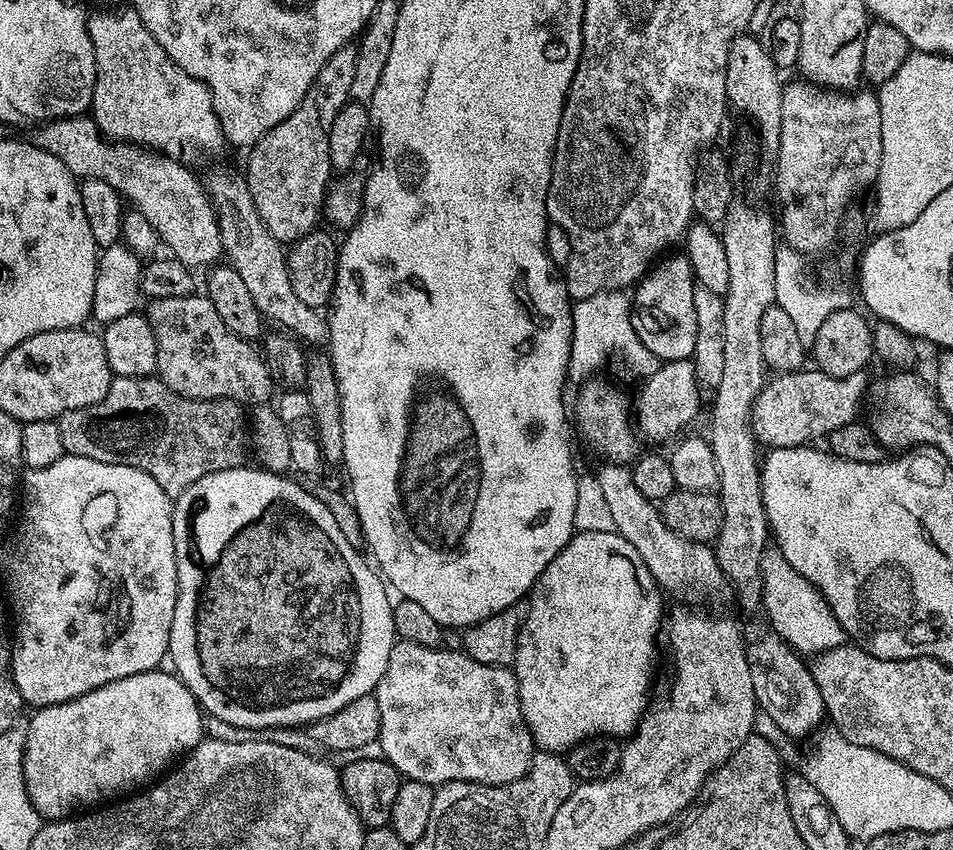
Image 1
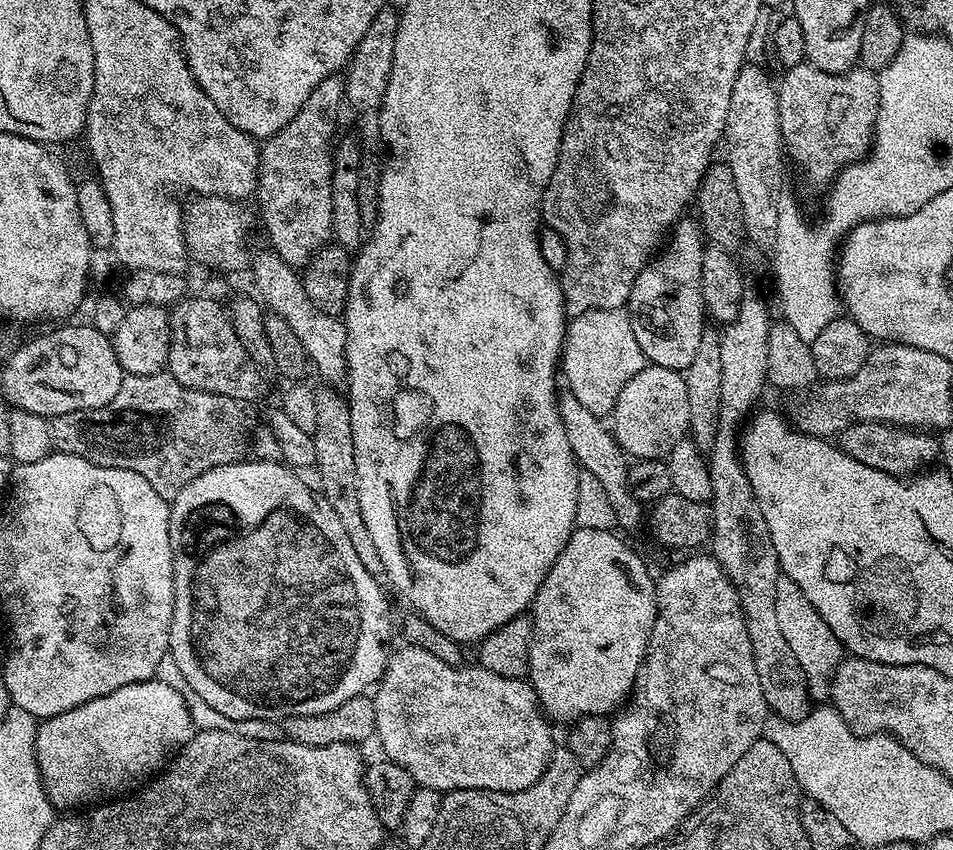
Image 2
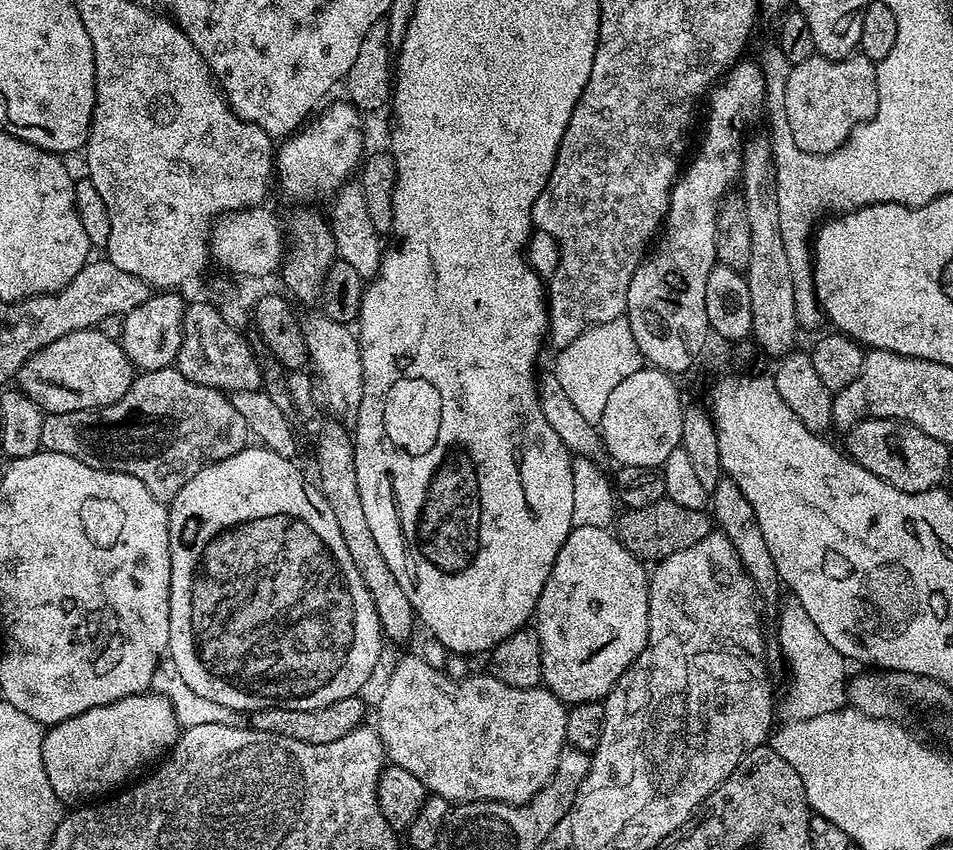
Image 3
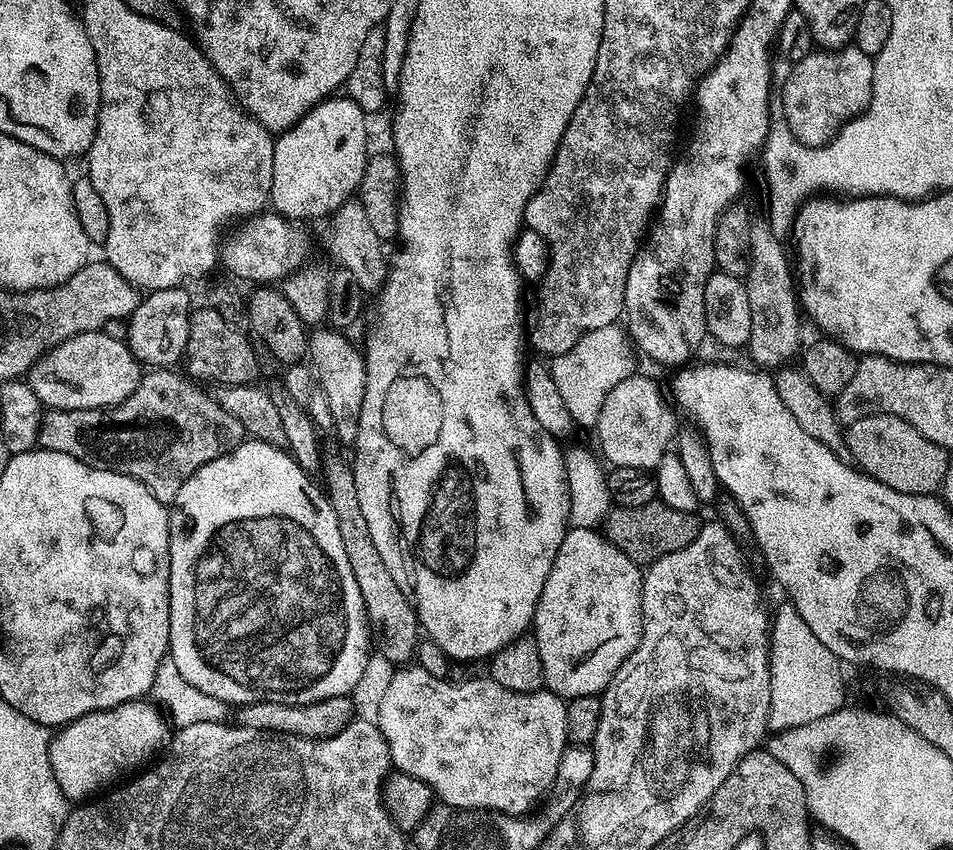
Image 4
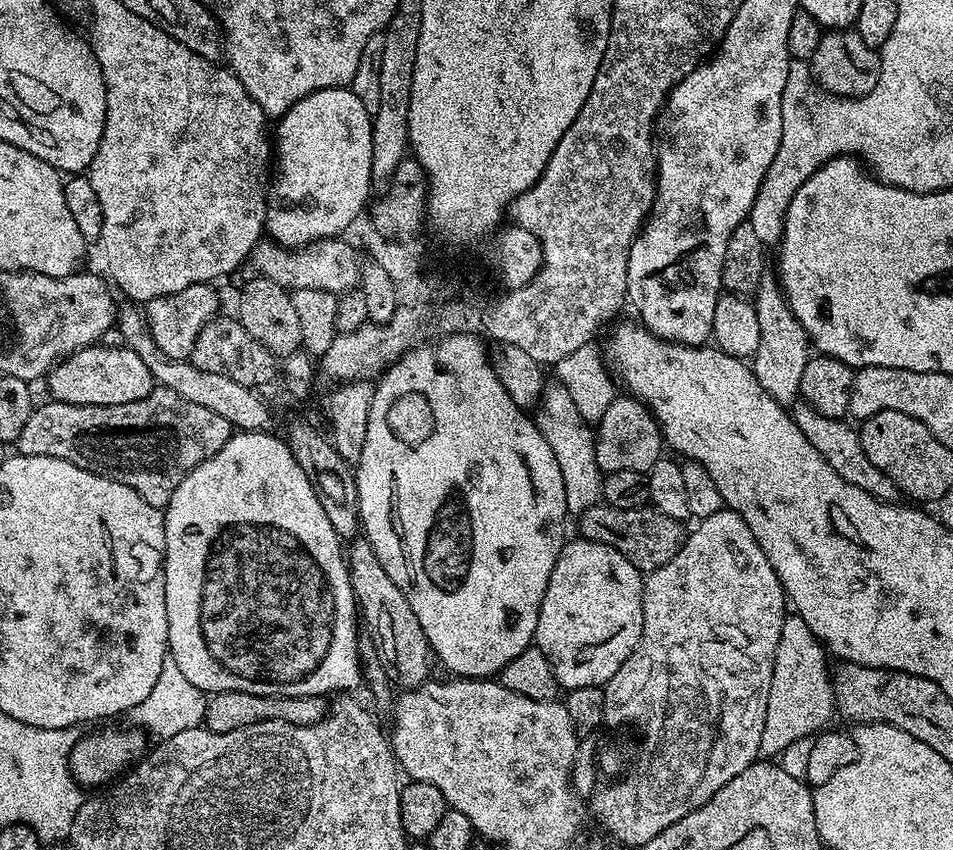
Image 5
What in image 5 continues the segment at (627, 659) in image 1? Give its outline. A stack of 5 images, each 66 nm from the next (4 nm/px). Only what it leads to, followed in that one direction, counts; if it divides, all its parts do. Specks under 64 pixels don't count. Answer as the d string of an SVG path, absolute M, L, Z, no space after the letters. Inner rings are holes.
M583 538L569 539L554 562L542 606L538 610L535 647L546 654L552 663L556 681L561 689L571 690L582 686L603 686L630 658L642 638L642 598L644 597L645 577L625 556L618 554L602 542Z

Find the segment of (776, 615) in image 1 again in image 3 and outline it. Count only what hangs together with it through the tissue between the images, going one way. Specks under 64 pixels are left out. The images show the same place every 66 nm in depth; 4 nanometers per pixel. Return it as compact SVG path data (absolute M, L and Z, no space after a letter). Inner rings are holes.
M788 598L782 604L779 605L780 625L776 628L776 636L780 639L780 652L788 663L788 676L792 681L788 684L784 701L781 704L779 701L779 715L781 712L785 721L805 720L845 707L850 671L844 656L822 638L810 614L806 614L806 609L795 598Z

